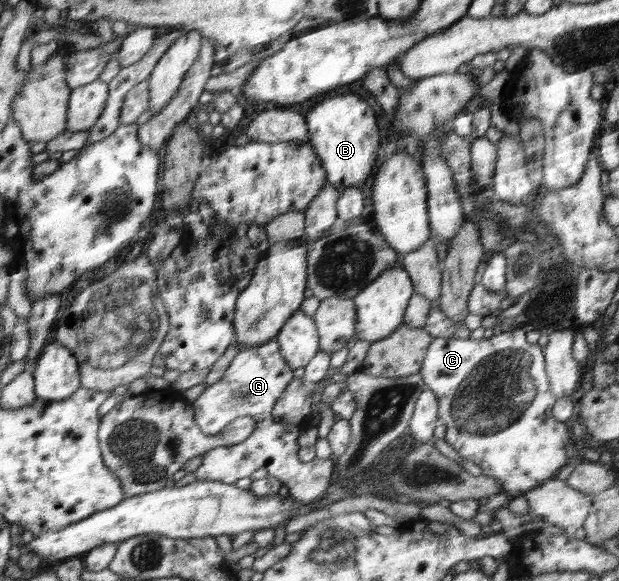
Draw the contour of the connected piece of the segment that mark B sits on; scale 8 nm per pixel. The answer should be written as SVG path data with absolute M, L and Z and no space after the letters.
M354 95L330 97L318 103L306 117L309 140L325 169L328 185L340 189L361 187L374 174L378 167L378 149L380 149L380 129L376 113L368 107L366 101Z

